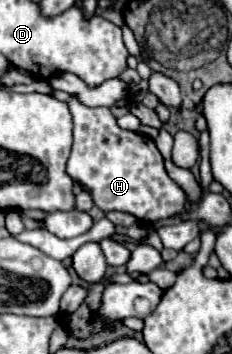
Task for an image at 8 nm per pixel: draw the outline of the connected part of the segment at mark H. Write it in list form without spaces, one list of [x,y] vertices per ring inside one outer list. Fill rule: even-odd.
[[[54,92],[54,96],[68,104],[74,118],[74,144],[66,172],[92,194],[94,204],[102,212],[120,210],[132,214],[142,226],[184,212],[186,194],[166,176],[162,154],[150,138],[122,130],[110,108],[88,108],[66,92]]]

